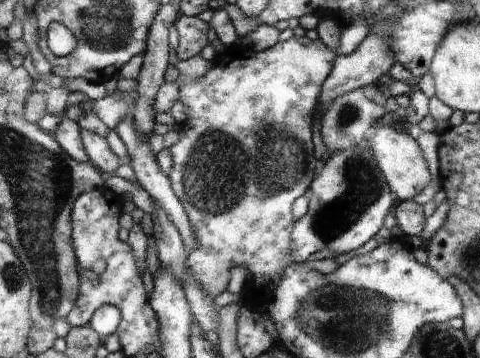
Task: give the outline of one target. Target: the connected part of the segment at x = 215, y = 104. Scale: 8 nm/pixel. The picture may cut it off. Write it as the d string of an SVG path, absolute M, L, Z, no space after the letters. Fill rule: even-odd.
M356 17L350 25L344 26L340 33L340 45L334 51L325 44L319 37L309 40L306 36L300 38L293 37L285 42L276 42L272 47L257 52L256 57L245 58L243 56L236 59L227 66L221 68L215 65L204 77L200 79L192 79L186 81L179 87L180 103L186 105L188 118L176 128L179 131L180 139L176 141L170 148L172 155L172 168L170 179L172 191L180 200L182 207L186 210L186 215L190 220L194 237L196 237L196 249L189 253L187 259L187 269L196 277L196 283L200 286L200 290L206 291L212 299L218 297L226 291L228 281L230 281L231 269L236 267L244 267L247 276L251 275L283 275L284 270L289 266L288 253L290 253L290 231L293 230L294 219L292 219L292 203L296 197L304 195L308 185L314 181L314 169L316 169L316 159L314 159L314 147L312 147L312 139L310 139L310 127L312 127L312 111L318 105L318 95L320 95L320 85L330 77L332 66L338 55L350 55L362 43L363 39L368 37L370 27L365 17Z

